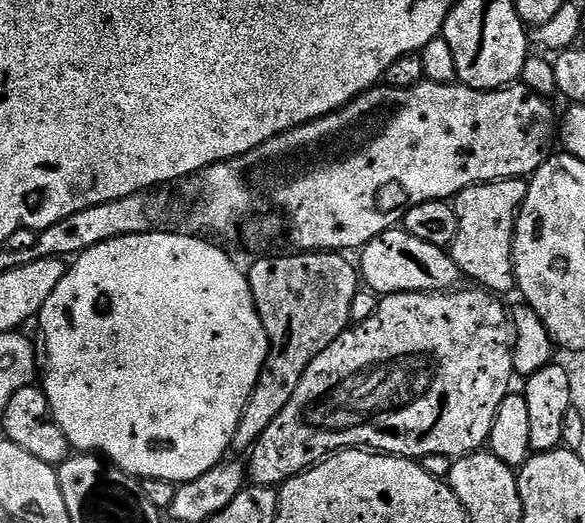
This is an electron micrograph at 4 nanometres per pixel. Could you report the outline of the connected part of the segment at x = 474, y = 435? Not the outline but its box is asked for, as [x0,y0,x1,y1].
[246,286,514,486]

